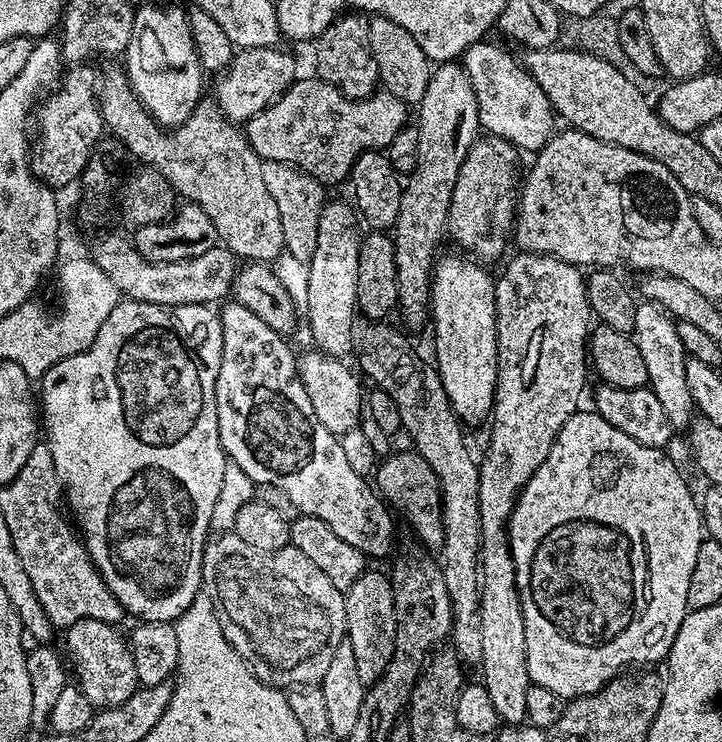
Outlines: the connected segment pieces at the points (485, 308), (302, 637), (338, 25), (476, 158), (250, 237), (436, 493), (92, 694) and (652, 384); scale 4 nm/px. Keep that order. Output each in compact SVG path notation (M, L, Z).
M441 255L432 269L430 328L436 331L439 387L452 411L468 425L487 421L496 403L496 282L483 263L455 255Z
M230 531L209 539L205 544L202 570L202 588L214 602L222 634L262 683L281 690L293 688L296 684L320 683L338 644L346 638L345 593L339 592L334 582L330 582L330 578L326 578L326 574L302 554L302 550L291 546L273 552L257 550Z
M349 10L336 17L334 23L326 26L322 34L314 41L316 47L315 75L334 86L343 96L350 100L362 100L377 91L380 75L370 50L367 15Z
M484 134L470 146L462 170L458 170L458 182L454 182L446 229L461 253L489 262L498 259L504 247L510 244L514 209L518 204L518 181L522 176L520 157L517 147L500 136Z
M123 71L112 72L103 77L98 88L100 113L109 133L113 132L138 159L151 166L172 183L173 188L185 201L204 211L211 231L220 235L219 243L230 249L237 258L248 262L271 262L278 259L285 251L282 234L282 218L278 218L278 205L270 198L270 190L266 190L266 182L262 178L264 161L250 146L247 135L240 132L233 121L228 120L214 102L201 102L184 122L171 130L165 130L157 124L147 110L136 99L132 83Z
M414 450L396 452L377 465L374 484L379 495L391 506L401 510L414 526L415 532L430 548L440 550L444 547L444 527L441 522L440 486L437 475L430 470L430 464Z
M82 618L66 629L67 655L76 659L76 668L80 671L79 688L96 710L113 708L126 702L126 698L130 698L140 684L138 670L134 670L132 649L125 633L123 636L120 630L117 625L98 622L98 618Z
M637 303L631 338L638 346L638 354L642 354L646 362L647 387L651 388L654 394L658 394L658 402L662 402L665 408L666 418L670 418L673 429L687 429L694 416L694 405L686 384L686 353L678 338L676 320L659 304Z

